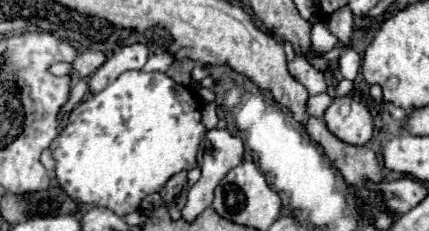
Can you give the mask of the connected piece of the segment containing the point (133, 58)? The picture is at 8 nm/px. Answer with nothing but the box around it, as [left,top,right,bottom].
[90,43,150,93]

